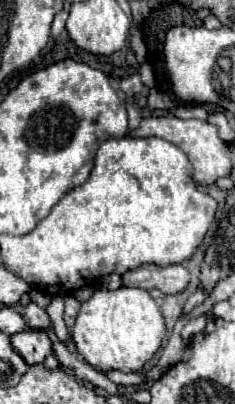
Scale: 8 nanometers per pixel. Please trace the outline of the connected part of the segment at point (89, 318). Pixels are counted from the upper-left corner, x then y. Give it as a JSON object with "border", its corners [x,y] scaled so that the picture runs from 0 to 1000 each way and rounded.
{"border":[[[511,710],[494,720],[417,715],[374,745],[349,750],[306,814],[306,839],[357,894],[426,923],[485,913],[545,923],[596,918],[647,889],[647,879],[689,854],[698,824],[706,809],[689,770],[638,725],[621,715]]]}

